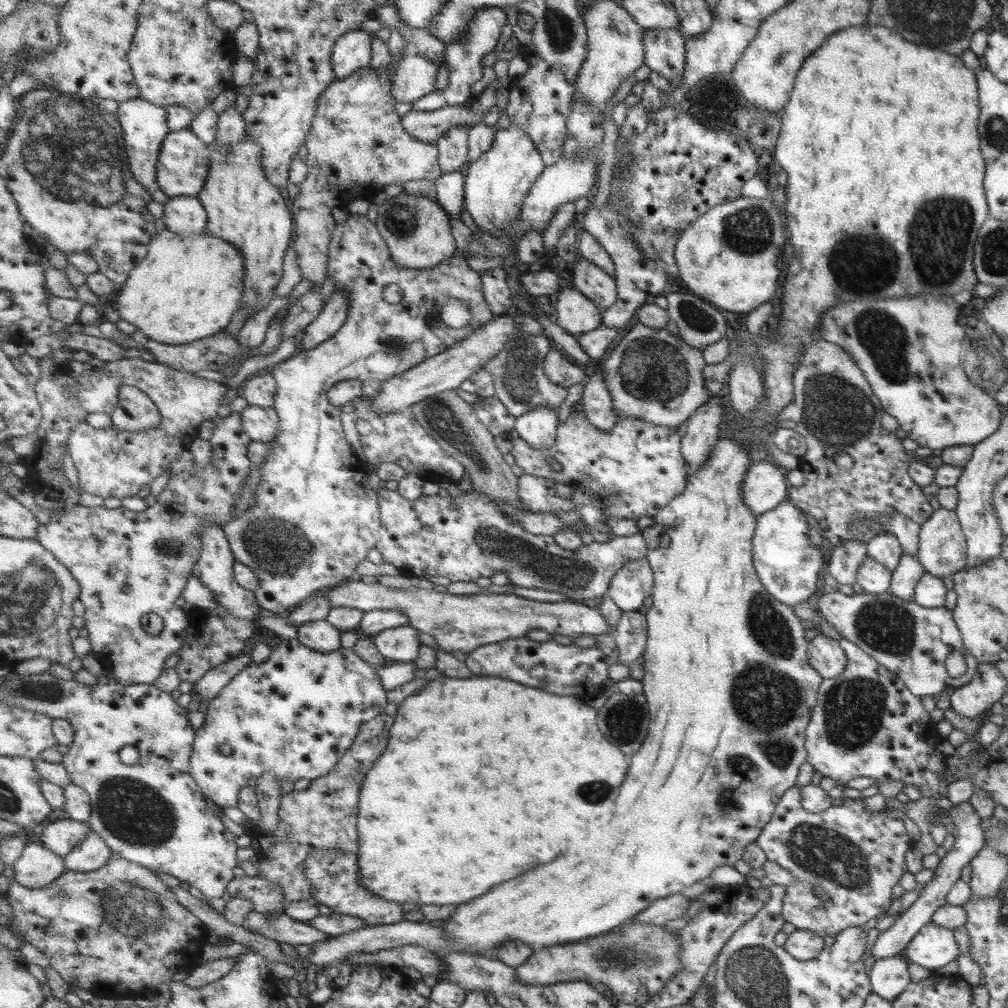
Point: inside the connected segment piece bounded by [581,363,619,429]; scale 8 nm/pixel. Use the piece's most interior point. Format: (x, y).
(596, 397)

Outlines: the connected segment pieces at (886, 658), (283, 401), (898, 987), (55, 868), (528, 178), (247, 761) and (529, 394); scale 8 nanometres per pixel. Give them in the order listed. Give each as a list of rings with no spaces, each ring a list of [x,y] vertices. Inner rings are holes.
[[[832,590],[823,592],[814,604],[819,615],[839,632],[839,636],[852,642],[881,664],[887,671],[903,681],[905,688],[915,696],[930,696],[946,687],[960,687],[971,680],[978,663],[966,652],[959,631],[952,619],[952,611],[944,606],[925,608],[912,601],[882,594],[853,594],[845,596]],[[951,652],[959,652],[967,666],[961,676],[953,678],[944,670],[945,658]]]
[[[350,213],[345,222],[336,224],[335,232],[333,232],[330,244],[328,276],[333,281],[334,291],[337,291],[337,289],[343,289],[343,291],[349,295],[349,303],[351,303],[352,306],[351,317],[346,321],[346,324],[339,329],[337,335],[322,342],[318,347],[307,351],[297,351],[293,356],[287,358],[283,363],[278,363],[275,367],[272,374],[276,378],[278,389],[276,392],[274,408],[278,412],[280,426],[277,442],[268,446],[268,453],[266,455],[269,455],[269,460],[263,464],[263,482],[262,484],[259,484],[257,506],[251,508],[251,510],[247,510],[246,516],[235,521],[231,520],[224,526],[227,539],[230,541],[231,551],[234,553],[236,561],[251,567],[262,581],[261,587],[254,593],[258,600],[258,604],[265,610],[273,612],[275,615],[279,614],[279,612],[289,612],[295,607],[302,606],[303,602],[313,598],[315,593],[326,593],[333,588],[338,588],[343,582],[356,578],[358,576],[357,572],[359,563],[363,563],[363,560],[367,560],[369,550],[377,548],[380,540],[380,532],[383,526],[382,510],[379,504],[378,491],[373,490],[373,486],[369,485],[369,473],[367,473],[369,470],[369,464],[363,463],[363,461],[355,455],[353,449],[351,449],[349,442],[347,442],[347,438],[345,438],[345,432],[343,432],[341,410],[338,406],[335,406],[329,401],[327,392],[329,392],[334,385],[343,382],[345,379],[373,379],[387,381],[394,378],[394,376],[402,375],[403,372],[410,371],[412,368],[417,367],[418,364],[421,364],[425,359],[441,354],[441,352],[449,347],[455,346],[458,342],[461,342],[461,339],[467,338],[467,335],[471,335],[471,333],[479,330],[479,328],[487,325],[495,318],[495,314],[491,312],[490,305],[487,304],[484,294],[482,274],[475,272],[475,270],[471,270],[469,264],[467,264],[465,260],[459,260],[459,258],[452,257],[433,268],[421,270],[402,268],[399,264],[393,262],[393,256],[391,256],[391,252],[389,252],[389,246],[387,246],[387,242],[385,242],[383,235],[379,234],[379,228],[377,228],[376,222],[370,222],[365,215]],[[393,283],[397,284],[397,286],[402,289],[402,299],[399,303],[390,304],[385,300],[383,290],[385,290],[385,286],[391,286]],[[451,298],[457,298],[457,300],[461,300],[461,302],[467,304],[469,312],[473,314],[468,326],[465,326],[464,328],[452,328],[451,326],[444,324],[441,316],[441,308],[444,303],[451,300]]]
[[[897,956],[874,959],[869,970],[870,992],[891,1002],[909,983],[907,964]]]
[[[34,839],[27,843],[22,857],[13,865],[14,880],[27,888],[43,888],[55,882],[66,870],[66,860]]]
[[[517,123],[510,124],[509,127],[501,130],[497,129],[493,147],[485,154],[481,155],[475,162],[467,164],[465,168],[465,209],[471,214],[477,226],[483,228],[483,231],[495,233],[505,233],[513,223],[523,215],[523,203],[530,194],[531,188],[535,182],[542,176],[546,167],[546,160],[543,159],[542,152],[539,151],[531,135],[525,131],[523,125]]]
[[[298,637],[281,639],[279,645],[271,648],[270,657],[261,664],[252,663],[247,666],[243,672],[240,672],[233,678],[233,680],[210,702],[208,711],[205,714],[203,724],[195,731],[196,739],[194,742],[194,754],[191,756],[191,775],[198,781],[199,788],[202,794],[210,799],[215,804],[226,808],[238,808],[240,800],[240,792],[245,786],[254,788],[257,786],[258,780],[266,775],[267,772],[279,776],[281,782],[287,780],[301,780],[301,778],[308,778],[310,781],[327,776],[334,770],[335,766],[342,756],[353,743],[355,738],[359,736],[362,731],[362,725],[374,718],[379,717],[383,712],[385,706],[389,704],[389,696],[387,696],[387,689],[383,686],[380,677],[380,667],[368,664],[363,661],[353,648],[341,648],[339,651],[331,653],[323,653],[309,648],[303,644]]]
[[[521,330],[513,336],[505,350],[485,364],[485,369],[495,377],[495,397],[503,402],[513,416],[521,416],[535,407],[559,406],[567,398],[567,388],[553,384],[545,374],[545,357],[553,348],[553,342],[545,334],[531,335]]]

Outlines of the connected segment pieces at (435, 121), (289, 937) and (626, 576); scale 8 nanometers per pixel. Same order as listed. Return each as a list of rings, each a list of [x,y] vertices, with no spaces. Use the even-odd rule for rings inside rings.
[[[497,83],[483,87],[480,95],[464,105],[445,106],[433,111],[409,111],[402,124],[411,136],[436,144],[437,140],[451,128],[473,128],[483,123],[483,118],[497,104]]]
[[[253,910],[248,914],[245,926],[279,944],[285,942],[294,946],[310,945],[333,937],[319,928],[313,928],[308,922],[295,920],[285,912],[277,917],[267,917],[265,913]]]
[[[631,560],[617,571],[608,596],[623,611],[640,611],[645,598],[653,595],[654,589],[654,570],[649,560]]]

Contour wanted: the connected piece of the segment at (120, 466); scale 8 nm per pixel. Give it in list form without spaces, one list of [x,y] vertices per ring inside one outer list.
[[[130,357],[129,359],[116,360],[116,361],[106,361],[105,365],[101,367],[101,369],[95,369],[92,371],[91,369],[85,368],[84,371],[81,372],[81,380],[79,382],[78,388],[78,400],[82,402],[83,408],[87,410],[87,412],[104,412],[107,415],[110,415],[114,412],[114,408],[118,406],[120,403],[120,388],[123,385],[129,385],[134,387],[139,387],[141,392],[145,392],[149,398],[155,404],[157,404],[157,408],[159,408],[159,412],[161,412],[161,423],[157,425],[157,427],[145,429],[143,431],[127,431],[118,429],[115,426],[111,426],[109,428],[93,428],[91,424],[88,424],[86,421],[79,421],[73,429],[71,429],[71,438],[69,439],[69,443],[67,443],[67,448],[70,449],[70,456],[72,461],[74,462],[75,468],[78,472],[79,478],[79,486],[82,492],[89,493],[93,496],[103,498],[125,498],[127,496],[136,496],[137,492],[141,490],[141,488],[145,488],[145,486],[149,486],[157,476],[161,476],[161,474],[165,474],[167,470],[171,470],[171,466],[181,458],[181,454],[185,452],[185,450],[189,450],[190,444],[193,442],[193,439],[199,436],[199,426],[205,422],[205,420],[209,420],[212,418],[217,420],[217,410],[219,410],[219,406],[221,404],[227,402],[226,392],[227,388],[224,382],[216,382],[214,380],[207,380],[207,378],[202,378],[201,376],[196,376],[193,373],[180,371],[174,368],[167,366],[166,364],[157,363],[157,361],[149,362],[141,359],[141,357]]]

